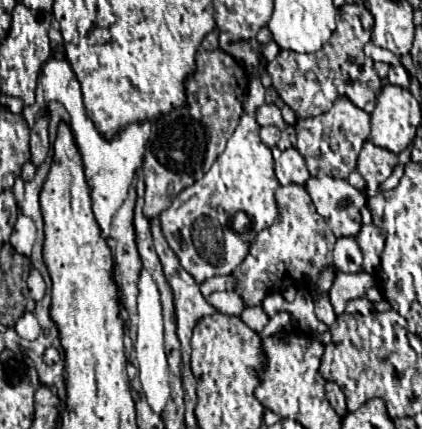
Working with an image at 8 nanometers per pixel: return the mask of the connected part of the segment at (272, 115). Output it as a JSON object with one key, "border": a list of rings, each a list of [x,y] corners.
{"border":[[[263,105],[257,109],[257,123],[259,125],[275,125],[279,129],[285,129],[287,123],[281,117],[281,111],[277,109],[277,105]]]}

